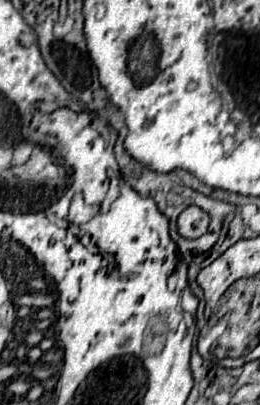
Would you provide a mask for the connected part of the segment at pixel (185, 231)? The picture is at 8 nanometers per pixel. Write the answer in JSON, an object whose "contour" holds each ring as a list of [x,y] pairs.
{"contour":[[[189,206],[181,212],[179,220],[177,220],[177,228],[179,228],[179,234],[187,240],[193,240],[193,238],[199,238],[207,232],[207,226],[209,226],[209,214],[203,212],[201,208],[197,206]]]}

